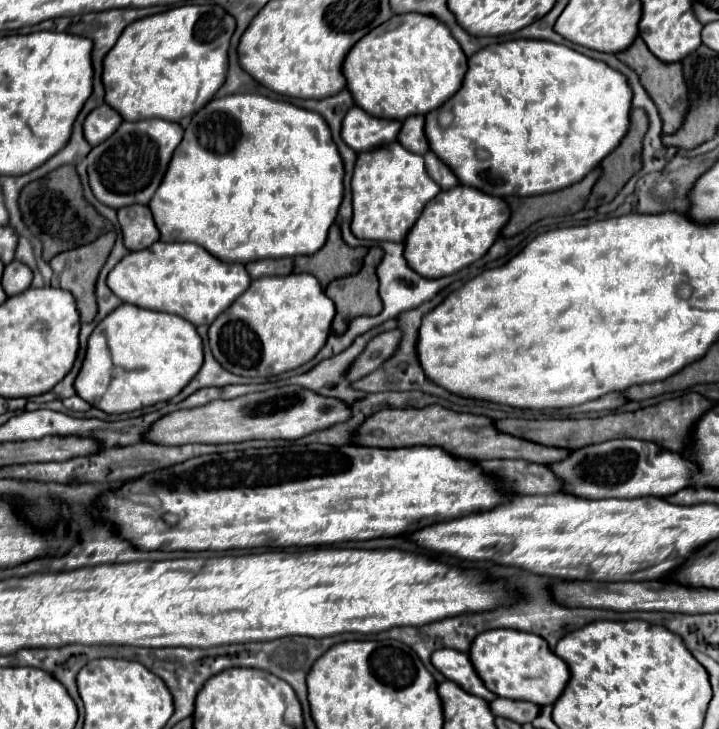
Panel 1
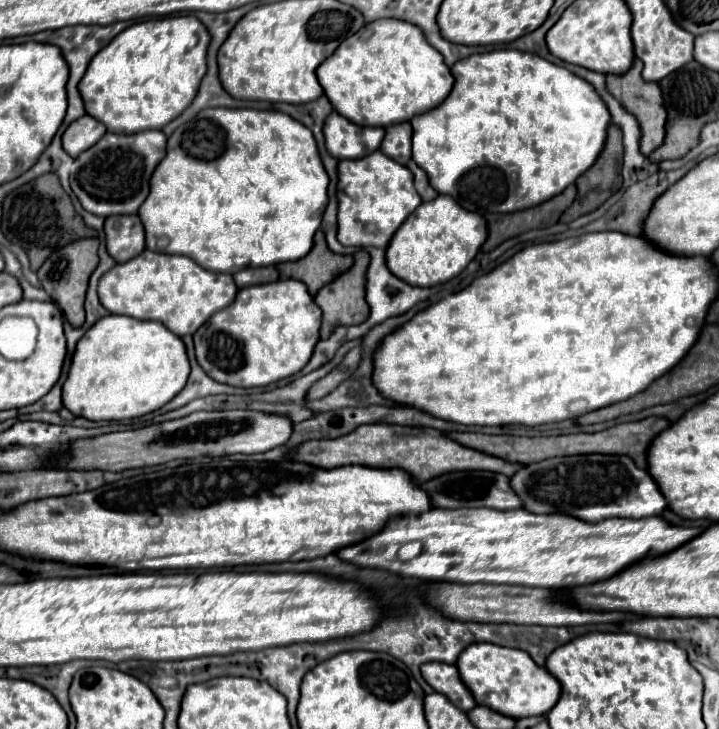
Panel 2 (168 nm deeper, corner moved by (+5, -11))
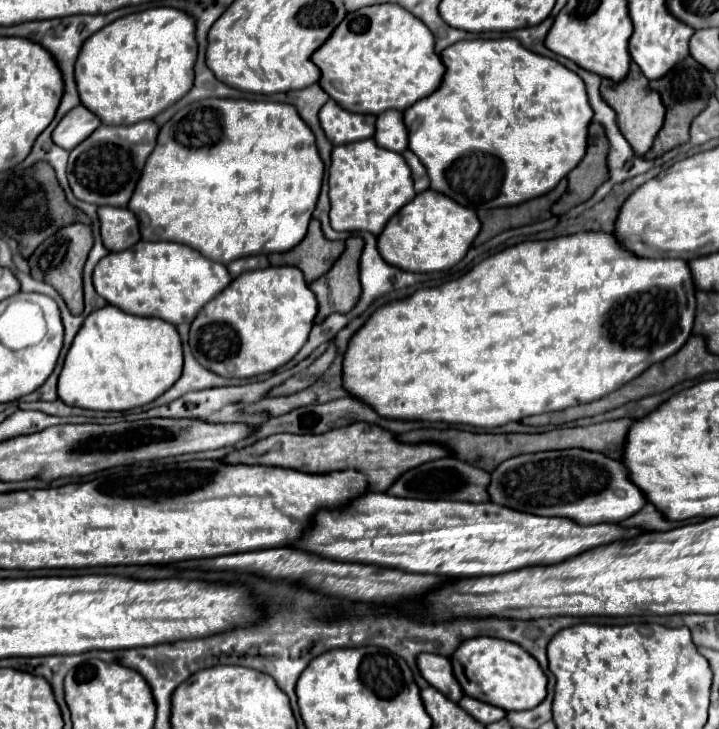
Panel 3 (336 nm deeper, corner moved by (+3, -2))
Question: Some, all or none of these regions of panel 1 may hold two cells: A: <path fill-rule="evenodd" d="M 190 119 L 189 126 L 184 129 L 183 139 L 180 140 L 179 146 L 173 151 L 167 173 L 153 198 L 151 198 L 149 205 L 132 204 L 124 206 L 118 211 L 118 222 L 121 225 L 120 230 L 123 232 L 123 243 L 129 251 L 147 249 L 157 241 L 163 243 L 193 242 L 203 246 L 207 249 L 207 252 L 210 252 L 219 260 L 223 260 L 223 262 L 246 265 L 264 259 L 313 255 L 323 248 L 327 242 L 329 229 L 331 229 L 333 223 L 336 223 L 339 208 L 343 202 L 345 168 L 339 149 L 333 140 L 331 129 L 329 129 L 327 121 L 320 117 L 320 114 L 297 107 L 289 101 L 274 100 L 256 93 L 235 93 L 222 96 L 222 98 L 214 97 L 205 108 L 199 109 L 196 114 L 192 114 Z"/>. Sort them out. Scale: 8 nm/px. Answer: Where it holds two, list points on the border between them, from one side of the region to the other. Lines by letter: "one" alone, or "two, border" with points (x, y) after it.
A: two, border (148, 205), (147, 207), (152, 214), (160, 240)

